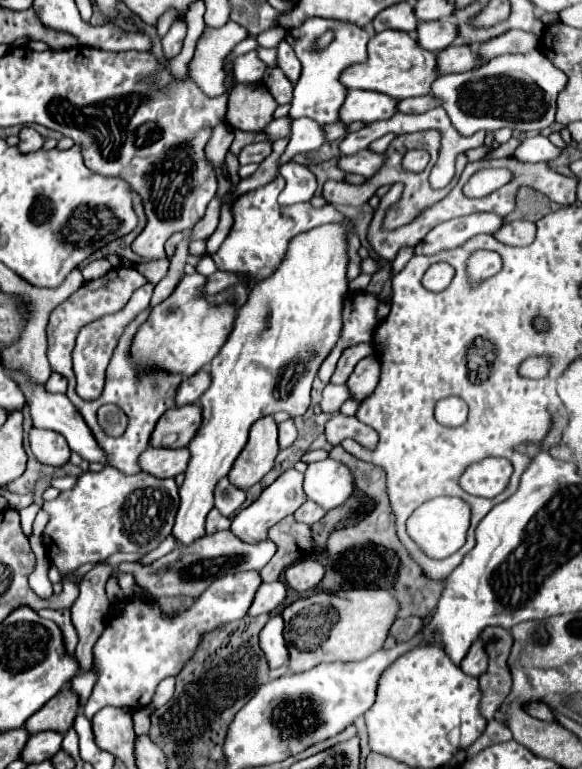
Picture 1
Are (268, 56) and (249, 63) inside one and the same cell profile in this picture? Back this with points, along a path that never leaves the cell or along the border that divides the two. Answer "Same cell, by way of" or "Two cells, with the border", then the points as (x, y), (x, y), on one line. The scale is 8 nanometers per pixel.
Two cells, with the border (255, 50), (258, 54), (258, 57), (264, 63), (266, 63), (266, 66), (268, 68)

